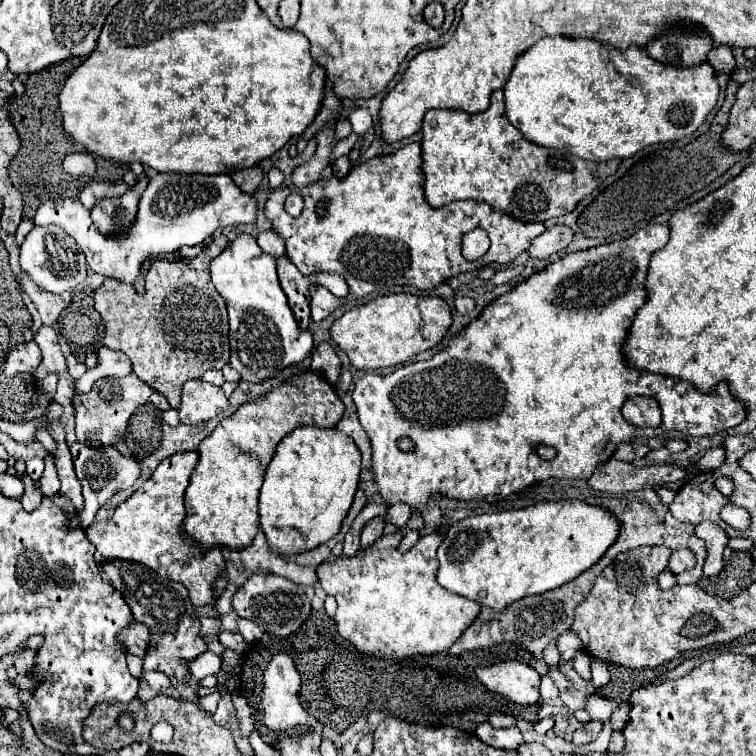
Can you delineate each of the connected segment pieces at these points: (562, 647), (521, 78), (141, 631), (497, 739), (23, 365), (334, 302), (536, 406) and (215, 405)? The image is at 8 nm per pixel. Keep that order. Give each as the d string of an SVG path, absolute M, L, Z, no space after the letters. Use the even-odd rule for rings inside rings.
M572 631L562 633L562 635L556 639L556 647L558 647L558 653L560 653L558 667L562 667L562 665L564 665L566 661L570 661L576 653L582 651L582 643L578 643L578 637L572 635Z
M546 37L516 59L516 67L504 85L506 115L510 123L536 145L554 147L588 161L626 159L648 145L678 141L692 135L718 101L718 81L712 65L672 67L652 59L644 47L614 51L602 43Z
M132 623L124 631L120 631L118 641L126 647L128 653L138 655L138 657L142 657L146 653L146 641L150 643L148 631L146 631L146 627L142 627L142 623Z
M480 723L474 729L474 735L488 743L490 747L496 749L518 749L518 745L524 741L522 733L518 731L518 727L510 727L510 729L496 729L490 723Z
M34 341L22 343L14 347L14 351L8 355L8 361L4 365L4 373L14 375L14 373L34 373L36 367L40 365L42 355L40 349Z
M312 285L310 287L310 293L312 293L312 301L310 301L310 309L312 309L312 321L322 321L326 319L336 307L340 307L340 303L344 299L338 299L334 297L326 287L322 285Z
M668 223L650 225L630 235L630 239L564 255L544 271L530 275L510 293L488 303L480 317L452 335L450 343L434 357L398 367L390 375L366 373L360 377L352 399L372 443L372 471L380 495L390 505L408 503L412 511L422 511L428 497L436 493L494 503L550 477L588 479L590 471L610 459L622 441L632 441L640 433L642 437L656 437L676 429L702 437L742 423L746 417L744 403L732 399L726 385L716 385L714 391L702 393L682 379L632 369L622 357L632 319L648 299L644 283L650 257L668 239ZM634 395L658 401L662 411L658 429L640 429L622 421L622 403ZM404 435L412 437L416 445L412 453L402 453L396 447L396 439ZM540 443L554 447L558 451L556 459L538 459L534 447Z
M202 379L186 381L182 389L182 405L180 405L180 421L186 425L204 423L214 419L222 411L228 409L228 397L216 385L210 385Z

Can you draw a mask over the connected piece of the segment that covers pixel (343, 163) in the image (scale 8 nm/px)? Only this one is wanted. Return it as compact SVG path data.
M342 156L333 164L333 175L338 179L342 179L349 173L351 168L352 165L348 156Z

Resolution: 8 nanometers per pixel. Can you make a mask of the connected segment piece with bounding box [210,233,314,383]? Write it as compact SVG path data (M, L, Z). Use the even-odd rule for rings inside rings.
M238 235L226 251L222 251L212 263L210 263L210 273L212 273L212 283L224 297L230 313L230 367L240 373L242 381L248 383L260 383L266 379L272 379L274 371L286 369L290 365L302 363L314 349L312 335L302 331L298 327L298 321L288 307L286 293L280 287L278 275L276 275L276 257L264 253L254 237L248 235Z

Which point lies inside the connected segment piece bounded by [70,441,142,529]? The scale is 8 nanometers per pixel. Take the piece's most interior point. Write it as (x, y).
(105, 471)

